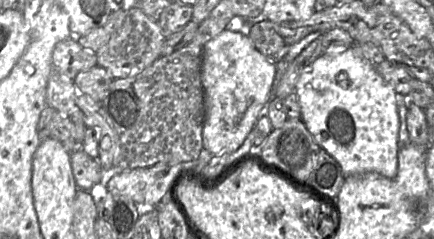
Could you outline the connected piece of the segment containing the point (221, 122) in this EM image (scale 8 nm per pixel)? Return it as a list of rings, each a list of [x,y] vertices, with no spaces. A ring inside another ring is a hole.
[[[227,28],[204,45],[200,74],[205,104],[203,148],[222,155],[241,147],[258,119],[267,116],[275,64],[255,48],[248,36]]]

